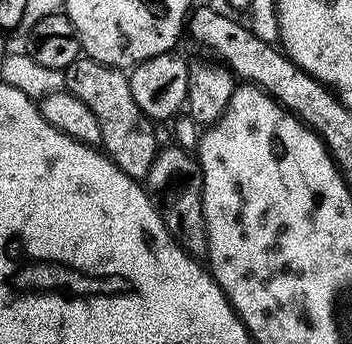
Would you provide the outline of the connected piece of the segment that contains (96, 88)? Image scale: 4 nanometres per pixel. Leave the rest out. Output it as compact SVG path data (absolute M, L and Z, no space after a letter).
M79 57L70 67L65 68L64 90L70 91L99 121L99 133L101 134L100 146L104 154L113 160L113 164L127 177L141 181L146 178L151 169L151 161L157 155L159 142L153 132L154 124L135 105L135 97L131 97L131 85L128 74L122 68L108 67L99 61L88 57Z

